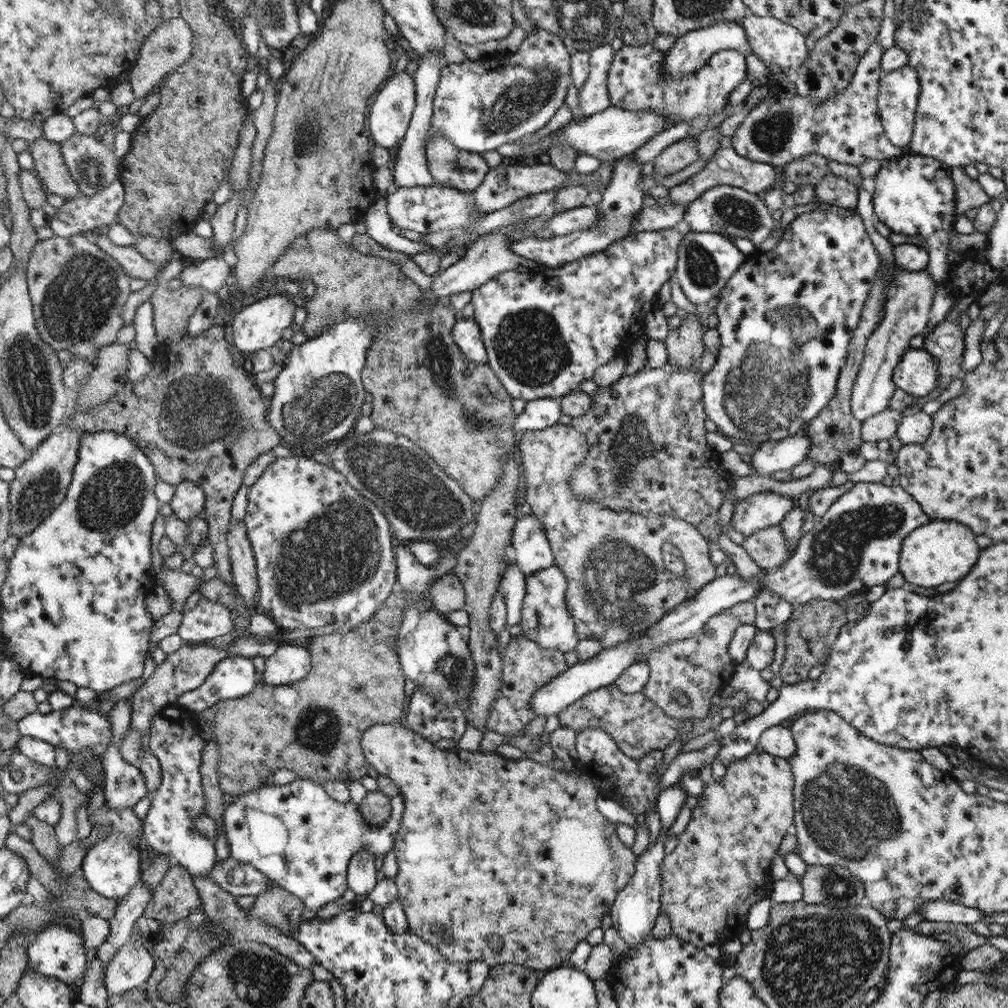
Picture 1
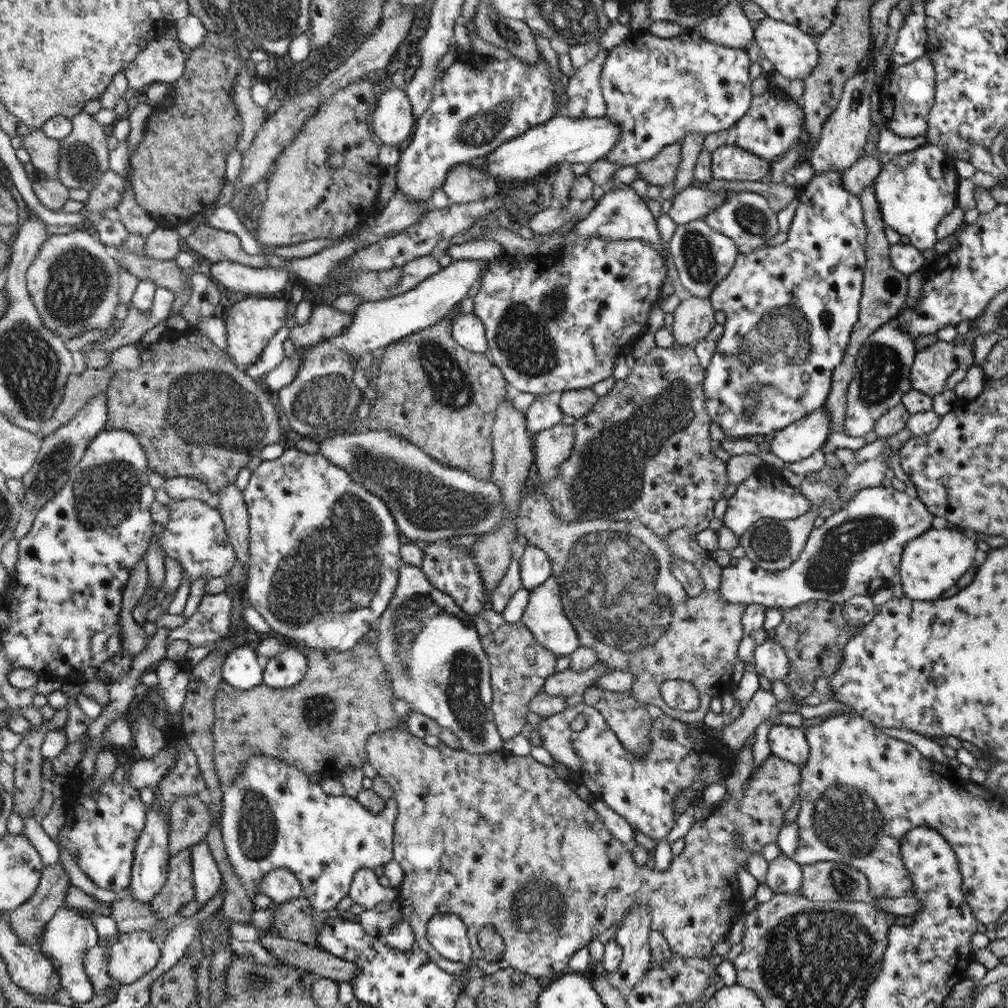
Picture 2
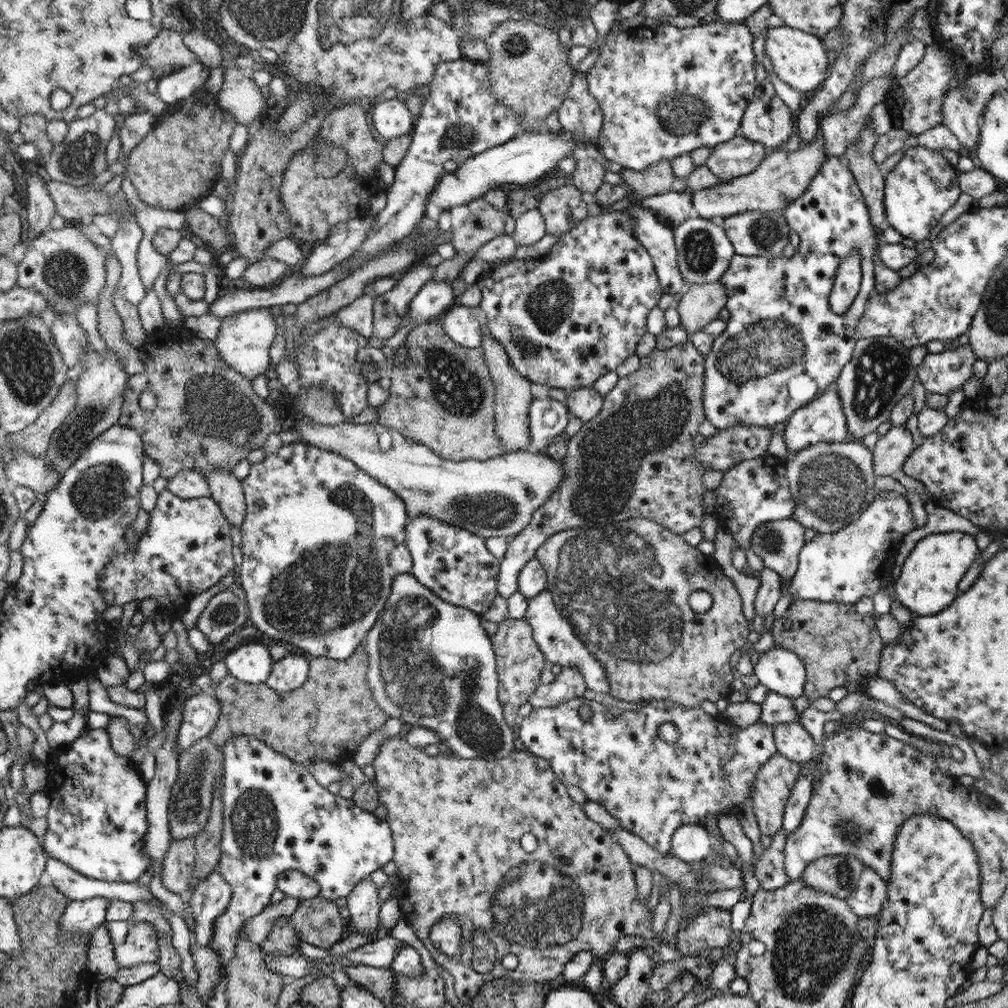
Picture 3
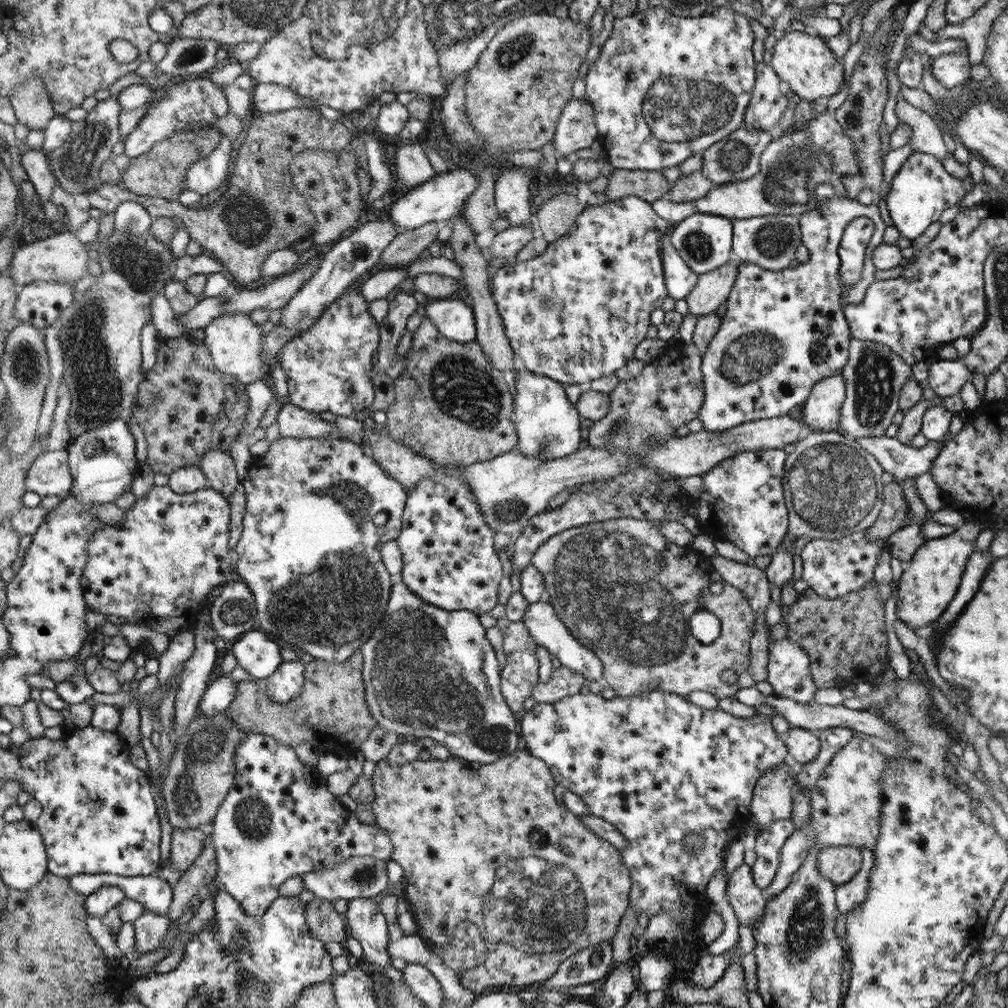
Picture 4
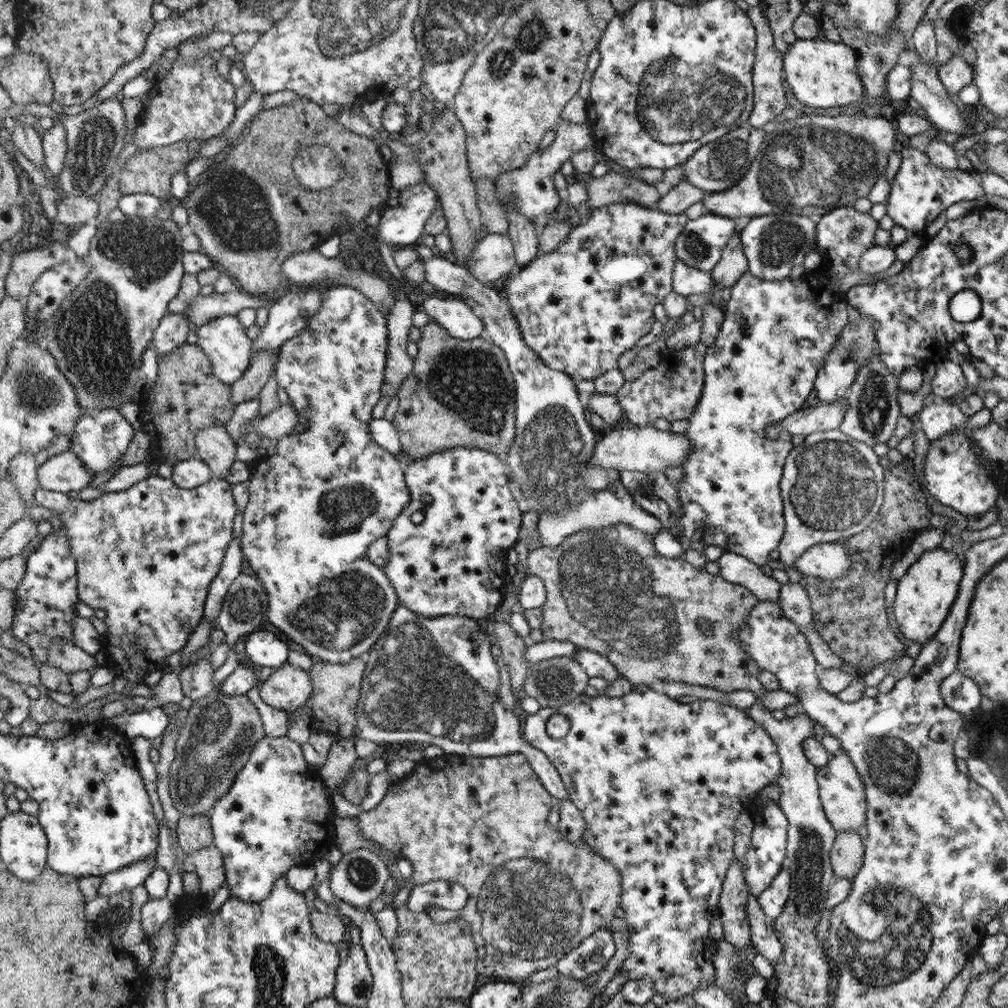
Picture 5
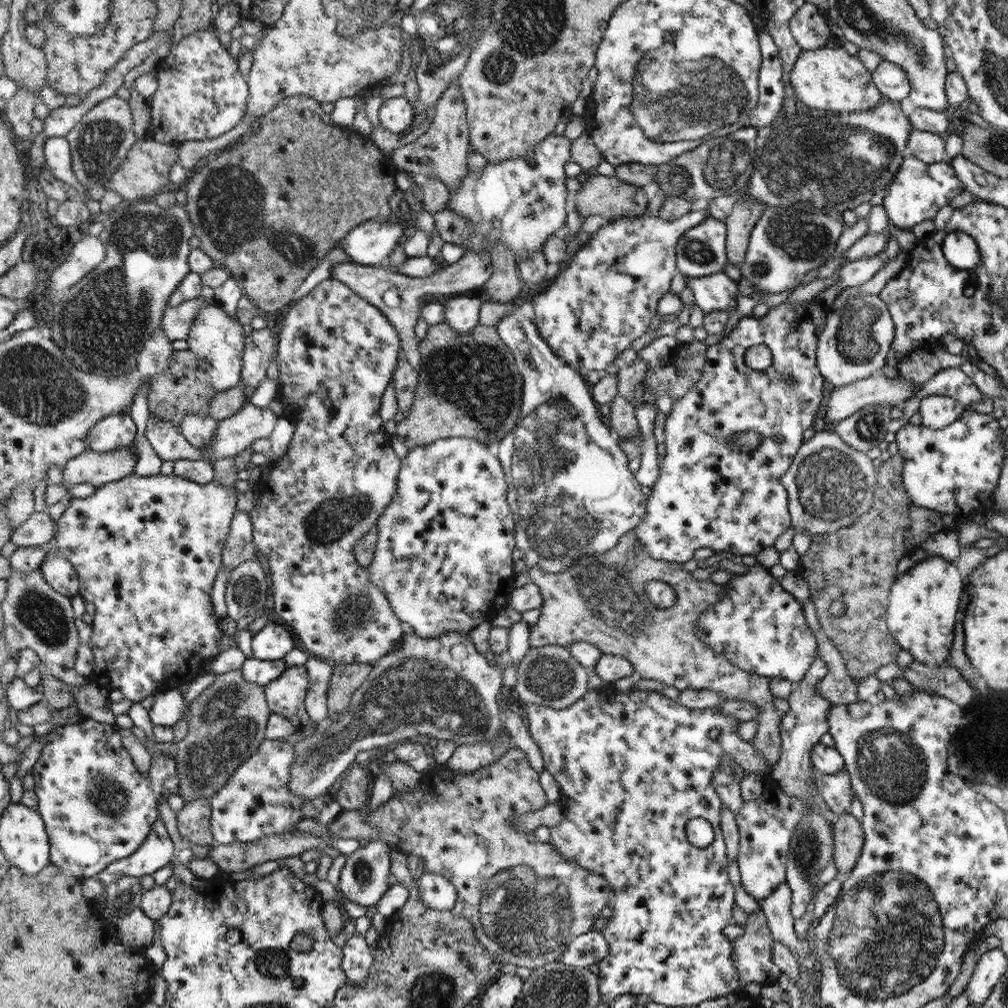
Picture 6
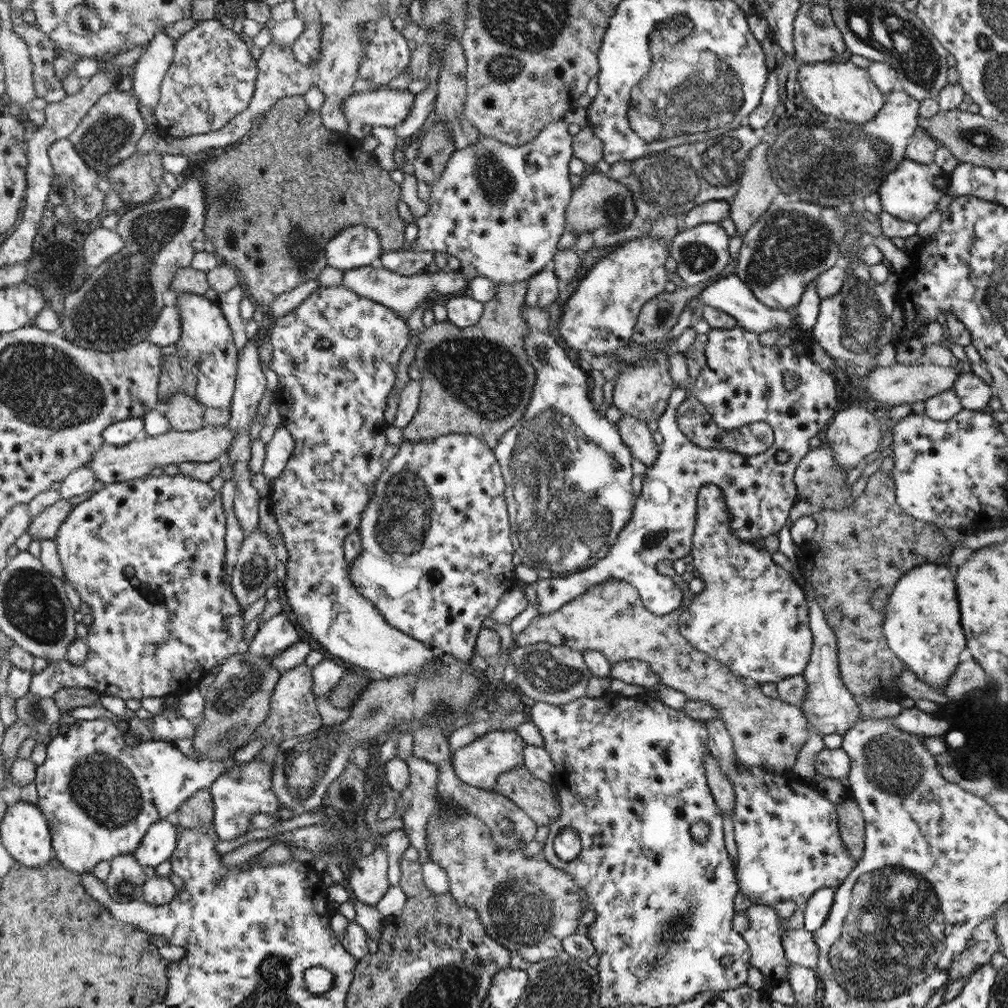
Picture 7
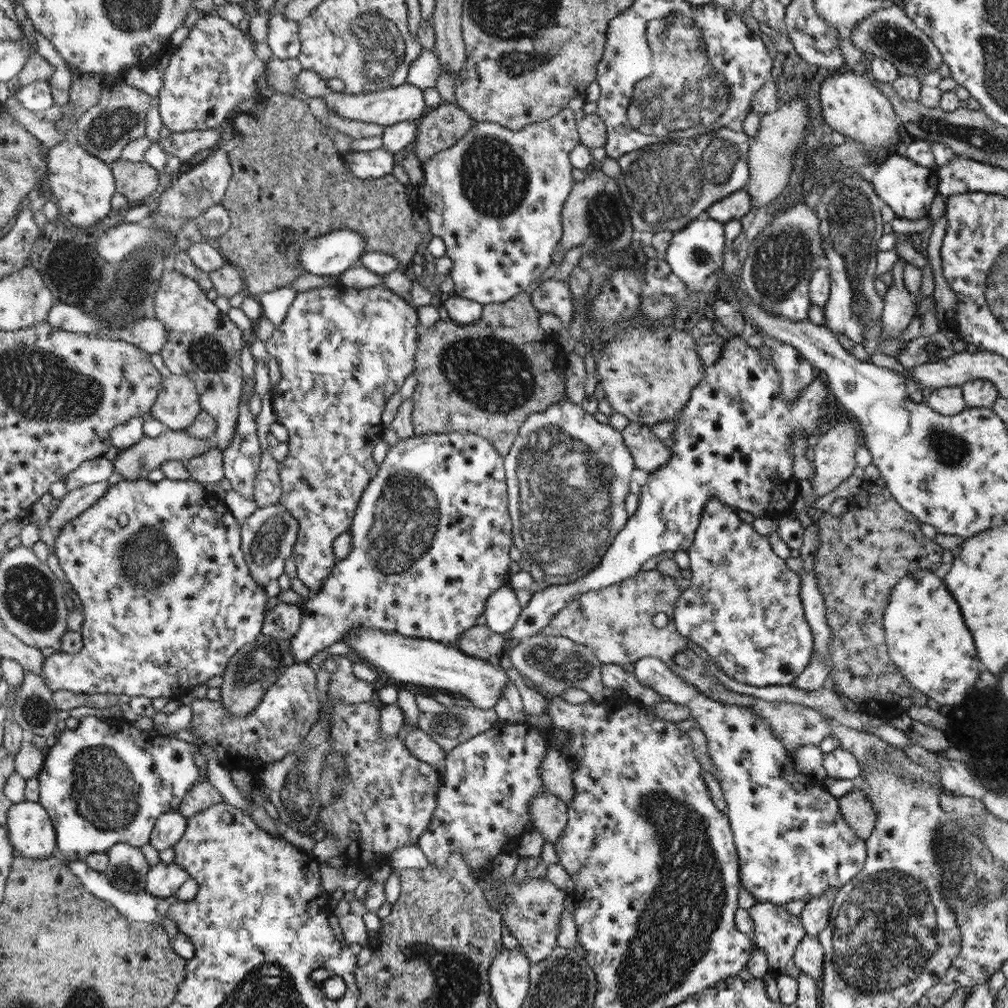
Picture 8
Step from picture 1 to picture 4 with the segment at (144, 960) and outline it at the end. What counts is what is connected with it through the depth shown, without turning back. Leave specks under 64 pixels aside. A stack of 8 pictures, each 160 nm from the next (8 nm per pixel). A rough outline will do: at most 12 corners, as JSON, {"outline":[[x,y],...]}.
{"outline":[[145,912],[133,924],[138,956],[162,947],[168,917]]}

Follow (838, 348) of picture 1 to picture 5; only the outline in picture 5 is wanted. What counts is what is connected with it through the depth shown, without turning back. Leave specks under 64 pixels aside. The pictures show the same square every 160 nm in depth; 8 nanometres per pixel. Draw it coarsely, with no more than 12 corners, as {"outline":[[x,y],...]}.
{"outline":[[817,217],[821,270],[732,286],[680,468],[683,551],[761,567],[786,430],[879,222]]}

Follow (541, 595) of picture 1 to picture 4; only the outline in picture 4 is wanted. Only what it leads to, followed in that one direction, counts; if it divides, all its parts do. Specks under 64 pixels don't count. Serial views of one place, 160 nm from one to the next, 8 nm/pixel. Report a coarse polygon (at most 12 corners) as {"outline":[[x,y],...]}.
{"outline":[[545,598],[522,622],[534,642],[585,680],[603,682],[603,661],[576,642]]}

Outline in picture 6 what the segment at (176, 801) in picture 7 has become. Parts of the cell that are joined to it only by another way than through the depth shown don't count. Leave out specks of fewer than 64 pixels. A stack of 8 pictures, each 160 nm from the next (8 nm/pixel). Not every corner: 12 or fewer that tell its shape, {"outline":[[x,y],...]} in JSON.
{"outline":[[112,725],[49,732],[33,765],[51,865],[81,879],[134,854],[180,792]]}

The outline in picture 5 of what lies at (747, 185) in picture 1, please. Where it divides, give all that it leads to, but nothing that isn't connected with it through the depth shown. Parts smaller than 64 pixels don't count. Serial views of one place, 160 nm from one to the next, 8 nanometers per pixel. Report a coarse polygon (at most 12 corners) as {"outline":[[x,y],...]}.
{"outline":[[738,128],[682,164],[709,193],[749,171],[765,128]]}

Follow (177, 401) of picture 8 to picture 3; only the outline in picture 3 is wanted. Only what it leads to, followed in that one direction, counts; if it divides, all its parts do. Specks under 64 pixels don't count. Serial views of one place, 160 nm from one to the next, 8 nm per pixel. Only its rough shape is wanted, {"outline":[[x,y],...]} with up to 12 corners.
{"outline":[[218,469],[207,477],[211,497],[232,526],[247,516],[242,481]]}

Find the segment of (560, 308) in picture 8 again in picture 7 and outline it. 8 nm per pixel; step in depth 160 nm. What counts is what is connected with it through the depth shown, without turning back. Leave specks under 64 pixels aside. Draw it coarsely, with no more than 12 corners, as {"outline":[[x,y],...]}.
{"outline":[[544,269],[527,280],[525,302],[548,308],[558,302],[558,279]]}

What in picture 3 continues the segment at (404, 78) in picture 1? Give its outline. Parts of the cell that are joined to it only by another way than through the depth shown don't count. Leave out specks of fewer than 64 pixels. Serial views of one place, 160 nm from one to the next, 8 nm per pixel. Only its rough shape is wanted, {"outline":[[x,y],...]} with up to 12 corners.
{"outline":[[405,102],[372,106],[372,122],[386,141],[408,135],[416,119]]}

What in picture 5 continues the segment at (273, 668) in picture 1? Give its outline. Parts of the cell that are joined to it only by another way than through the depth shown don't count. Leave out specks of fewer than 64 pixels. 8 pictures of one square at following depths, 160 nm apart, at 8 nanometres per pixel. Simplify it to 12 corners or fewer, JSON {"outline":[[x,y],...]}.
{"outline":[[286,662],[262,683],[271,708],[300,710],[312,692],[309,671]]}

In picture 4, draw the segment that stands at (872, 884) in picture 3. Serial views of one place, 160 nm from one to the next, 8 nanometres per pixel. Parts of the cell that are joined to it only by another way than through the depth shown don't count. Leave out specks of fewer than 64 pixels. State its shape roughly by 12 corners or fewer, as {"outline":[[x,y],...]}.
{"outline":[[862,848],[861,869],[835,891],[840,913],[862,905],[874,852]]}

